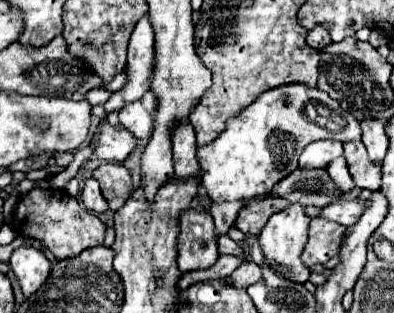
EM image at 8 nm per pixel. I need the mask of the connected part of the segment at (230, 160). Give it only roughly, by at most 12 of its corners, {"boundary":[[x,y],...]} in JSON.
{"boundary":[[304,83],[258,95],[198,149],[214,203],[264,197],[360,123]]}

